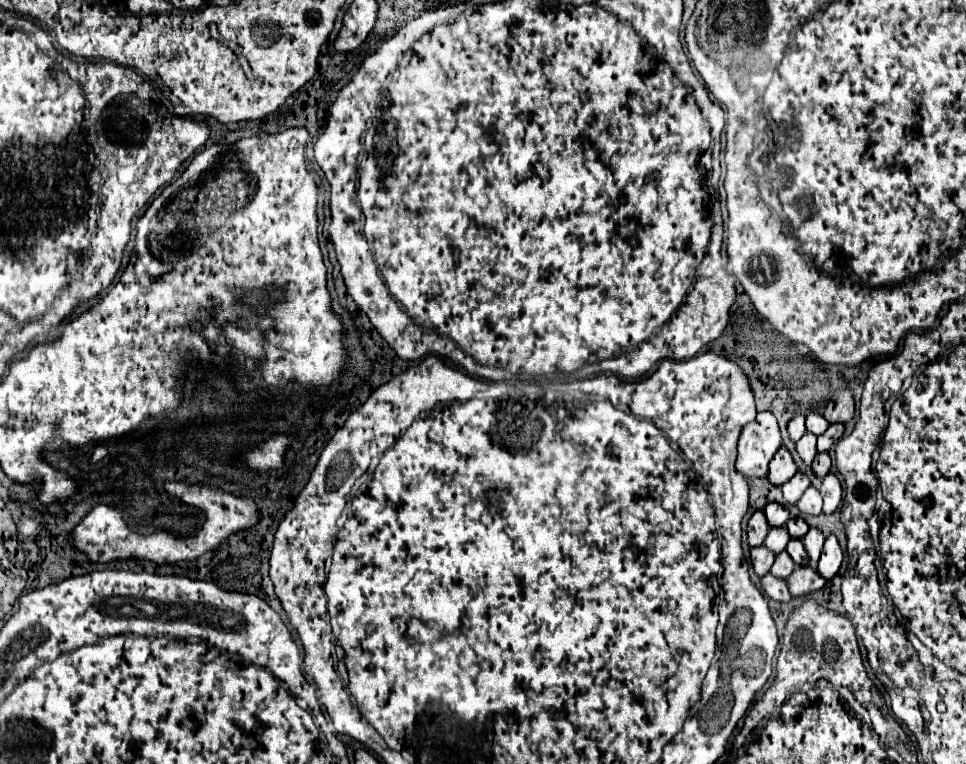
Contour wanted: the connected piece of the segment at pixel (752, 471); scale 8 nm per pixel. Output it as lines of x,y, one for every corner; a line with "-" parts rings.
760,412
754,422
742,428
738,440
736,468
748,478
768,474
768,464
780,448
780,430
772,412

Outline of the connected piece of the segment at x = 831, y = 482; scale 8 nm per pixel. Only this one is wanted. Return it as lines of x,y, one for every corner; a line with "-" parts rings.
828,474
822,482
822,488
820,488
820,494
824,498
824,514
832,514
838,510
840,506
840,500
842,500
842,486
840,486
840,480
834,476
834,474

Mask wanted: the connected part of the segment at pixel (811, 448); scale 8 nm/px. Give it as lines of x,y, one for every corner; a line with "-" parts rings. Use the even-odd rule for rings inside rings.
806,432
798,442
796,442
796,452
800,454
800,458
804,460
806,466
812,464
814,456
816,456
816,436

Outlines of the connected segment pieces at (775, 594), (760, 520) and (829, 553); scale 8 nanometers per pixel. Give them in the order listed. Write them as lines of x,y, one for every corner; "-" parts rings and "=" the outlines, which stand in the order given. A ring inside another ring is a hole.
766,574
762,578
762,590
770,600
776,602
790,602
790,592
786,588
786,582
780,578
774,578
772,574
=
758,510
750,522
748,522
748,546
754,548
754,546
762,546
764,540
766,540
766,532
770,530
770,526
766,524
766,516
762,510
=
828,536
826,542
824,542
824,550
822,550
820,562
818,562
818,574
826,582
830,582
838,574
840,564
842,564
842,550
840,550
838,538
836,536

